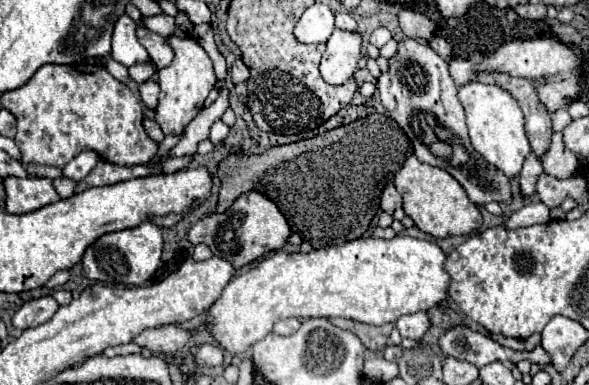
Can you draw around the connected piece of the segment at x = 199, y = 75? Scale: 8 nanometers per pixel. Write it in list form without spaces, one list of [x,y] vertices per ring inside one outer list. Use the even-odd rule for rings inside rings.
[[[170,36],[168,42],[174,50],[174,62],[168,68],[158,70],[158,84],[162,92],[160,92],[160,102],[156,106],[156,122],[166,136],[172,136],[172,134],[182,134],[184,128],[204,108],[204,102],[216,84],[216,76],[208,54],[194,38]]]

